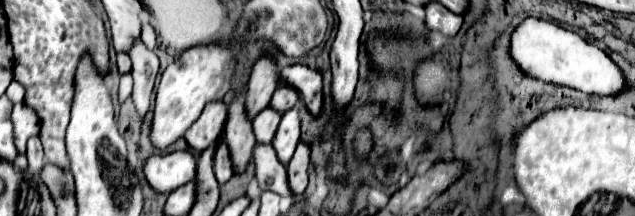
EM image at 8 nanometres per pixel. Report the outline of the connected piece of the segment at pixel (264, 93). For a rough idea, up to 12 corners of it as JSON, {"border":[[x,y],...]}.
{"border":[[268,54],[252,68],[246,108],[256,116],[278,88],[278,66]]}

